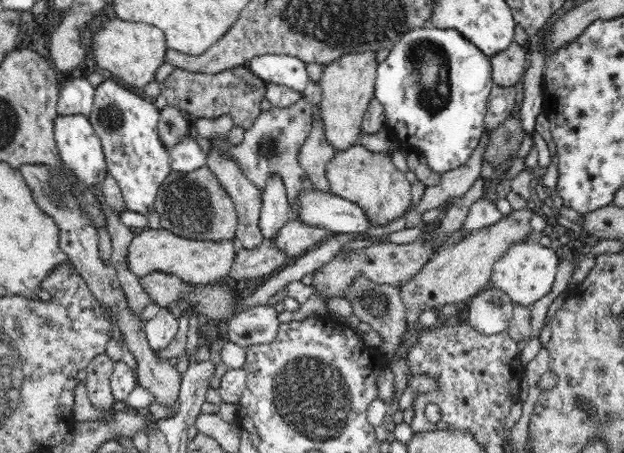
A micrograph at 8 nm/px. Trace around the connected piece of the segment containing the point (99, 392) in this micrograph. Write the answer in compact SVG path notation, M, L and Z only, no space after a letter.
M106 353L94 357L85 368L87 372L87 394L94 406L116 409L117 403L112 396L111 374L115 361Z

